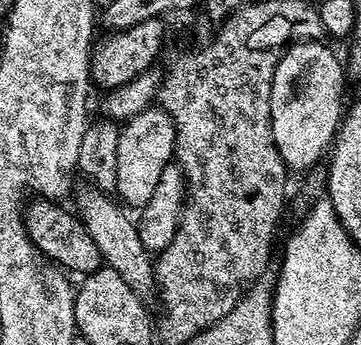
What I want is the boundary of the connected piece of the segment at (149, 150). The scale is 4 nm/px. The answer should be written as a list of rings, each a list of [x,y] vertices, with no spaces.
[[[149,107],[143,109],[137,117],[128,120],[121,128],[118,139],[116,193],[119,200],[125,206],[143,207],[150,199],[150,195],[154,195],[154,187],[157,185],[159,177],[162,176],[162,171],[173,160],[175,152],[176,124],[163,109]]]

